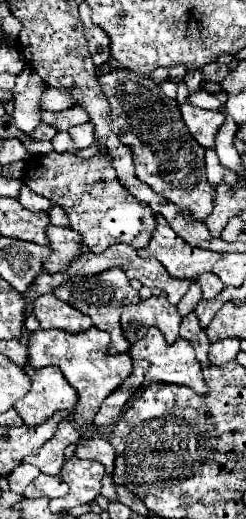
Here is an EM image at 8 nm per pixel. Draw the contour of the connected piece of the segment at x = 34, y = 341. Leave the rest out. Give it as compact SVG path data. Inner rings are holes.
M97 327L87 329L85 333L63 333L63 331L35 331L29 339L29 365L45 367L57 365L61 367L65 379L75 387L79 395L79 405L73 411L73 421L77 425L91 425L105 397L109 397L133 371L131 357L127 353L119 353L117 357L109 357L109 335Z

